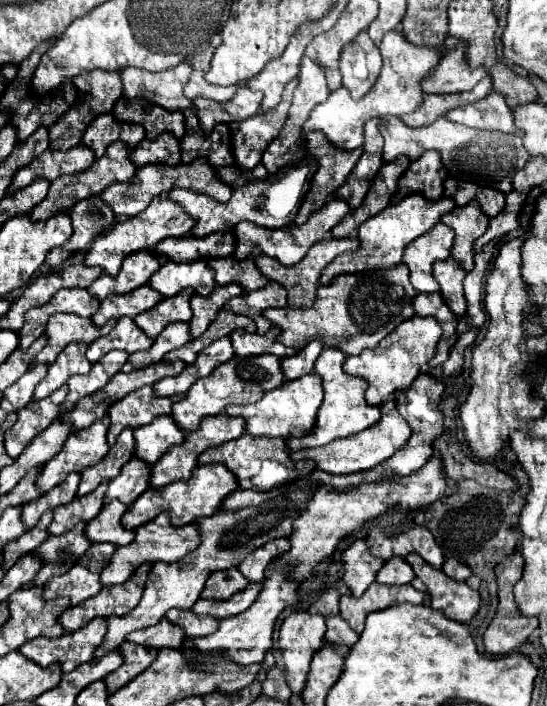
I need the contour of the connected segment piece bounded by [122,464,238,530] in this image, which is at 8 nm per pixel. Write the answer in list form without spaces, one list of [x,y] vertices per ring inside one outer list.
[[[202,464],[198,468],[194,468],[192,476],[188,482],[172,482],[164,488],[150,488],[146,490],[132,506],[130,510],[124,514],[122,524],[130,530],[154,520],[160,512],[170,512],[172,518],[172,526],[186,526],[196,522],[198,518],[204,516],[214,516],[216,512],[220,512],[222,508],[222,500],[226,500],[226,496],[230,496],[230,492],[238,490],[238,482],[236,476],[224,466],[224,464]]]

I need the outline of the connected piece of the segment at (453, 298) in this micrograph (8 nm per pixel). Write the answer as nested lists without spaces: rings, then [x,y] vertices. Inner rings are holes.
[[[454,258],[434,262],[434,278],[440,284],[440,294],[456,316],[466,314],[466,300],[464,300],[464,292],[462,292],[464,276],[466,276],[466,272]]]

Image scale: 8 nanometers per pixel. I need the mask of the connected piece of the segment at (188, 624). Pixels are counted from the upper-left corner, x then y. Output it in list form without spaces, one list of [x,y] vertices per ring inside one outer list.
[[[170,610],[166,618],[186,630],[186,636],[208,636],[218,628],[214,616],[198,616],[192,610]]]

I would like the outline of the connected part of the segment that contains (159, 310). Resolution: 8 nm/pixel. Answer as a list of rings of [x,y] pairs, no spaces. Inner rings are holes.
[[[176,294],[174,298],[166,298],[158,302],[158,306],[138,314],[134,322],[150,336],[156,338],[170,322],[188,322],[192,316],[190,312],[190,298],[186,294]]]

